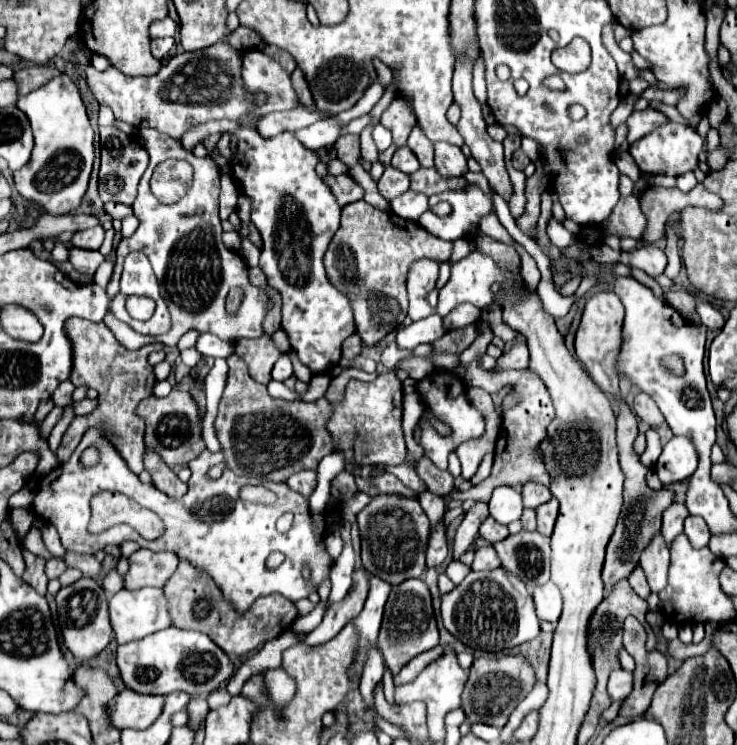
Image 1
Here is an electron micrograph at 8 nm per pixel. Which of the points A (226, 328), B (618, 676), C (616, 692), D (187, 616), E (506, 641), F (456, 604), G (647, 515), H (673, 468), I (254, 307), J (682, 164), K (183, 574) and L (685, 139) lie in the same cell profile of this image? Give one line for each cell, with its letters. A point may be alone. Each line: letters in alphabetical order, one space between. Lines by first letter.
A I
B C
D K
E F
G
H
J L

